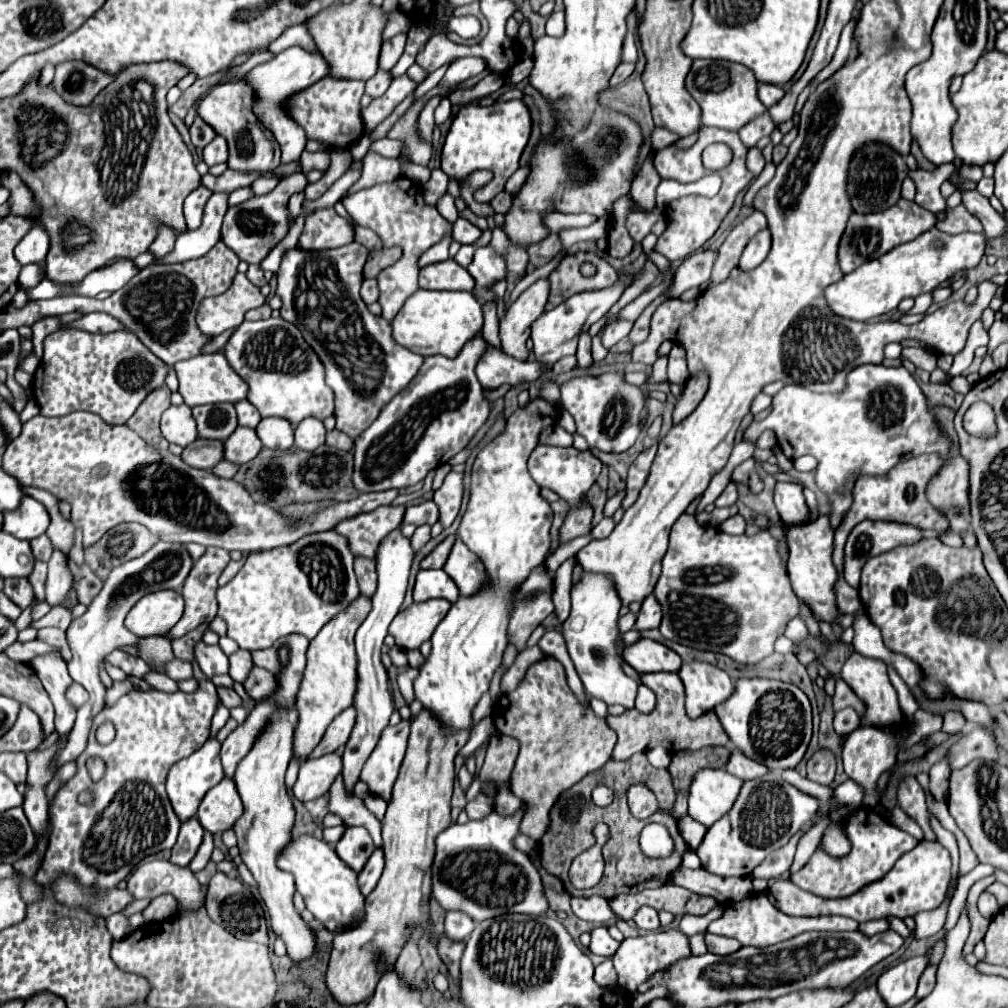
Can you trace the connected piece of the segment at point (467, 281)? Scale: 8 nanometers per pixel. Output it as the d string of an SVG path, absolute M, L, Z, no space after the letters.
M453 258L429 264L419 272L419 288L425 290L473 290L473 276Z

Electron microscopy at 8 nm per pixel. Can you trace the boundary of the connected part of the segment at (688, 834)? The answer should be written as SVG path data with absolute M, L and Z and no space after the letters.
M683 816L679 820L679 832L681 836L687 840L687 844L691 844L693 850L699 848L699 844L703 842L705 834L707 834L707 828L695 820L691 820L691 816Z

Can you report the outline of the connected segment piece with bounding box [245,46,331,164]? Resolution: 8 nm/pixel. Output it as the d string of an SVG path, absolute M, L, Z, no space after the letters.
M291 46L287 50L283 50L281 54L273 56L269 62L253 68L245 78L247 82L255 88L255 96L257 96L257 102L255 102L255 112L257 116L271 128L275 140L279 142L281 150L285 154L281 154L281 164L289 164L289 162L295 162L299 160L301 152L305 150L305 136L303 136L303 130L287 116L285 112L285 98L291 94L291 92L299 92L307 86L311 86L313 82L321 80L323 76L327 76L329 72L329 62L323 58L321 52L307 52L305 48L301 46Z

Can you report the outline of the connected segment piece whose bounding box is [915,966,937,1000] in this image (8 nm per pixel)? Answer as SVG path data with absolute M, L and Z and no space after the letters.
M927 966L925 972L921 974L919 988L917 988L917 994L915 994L919 1000L925 998L933 990L933 986L935 986L935 970L937 970L937 966Z

